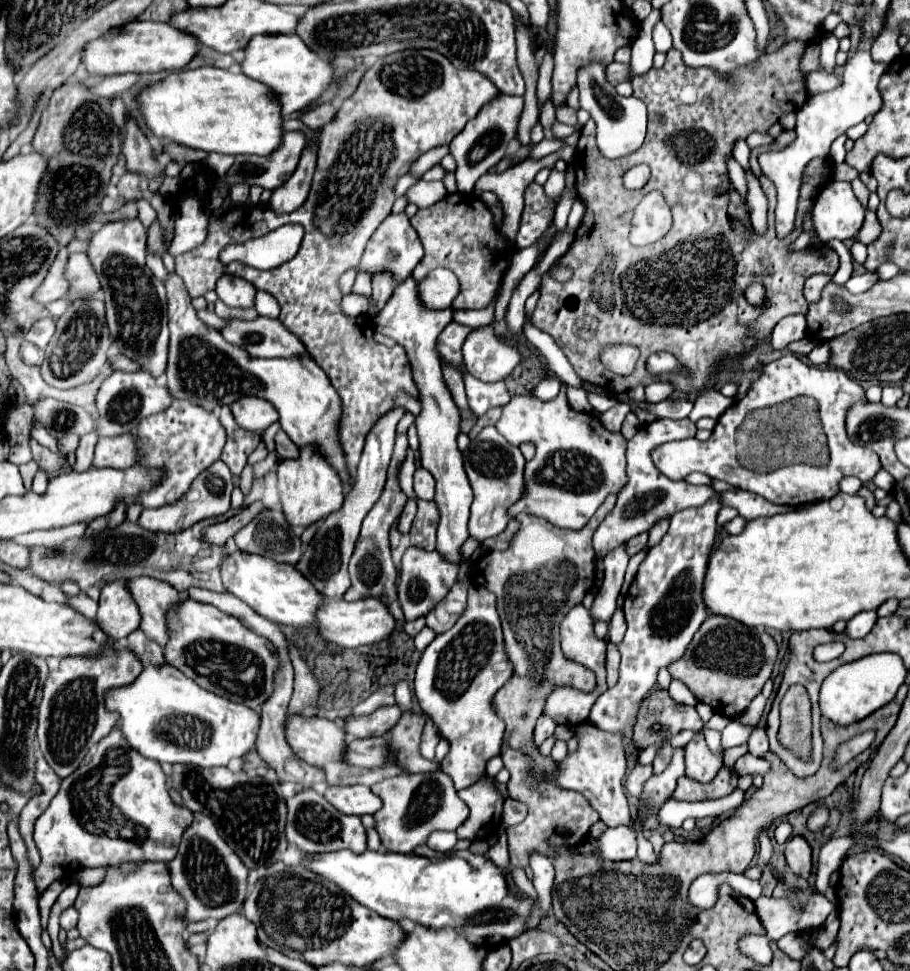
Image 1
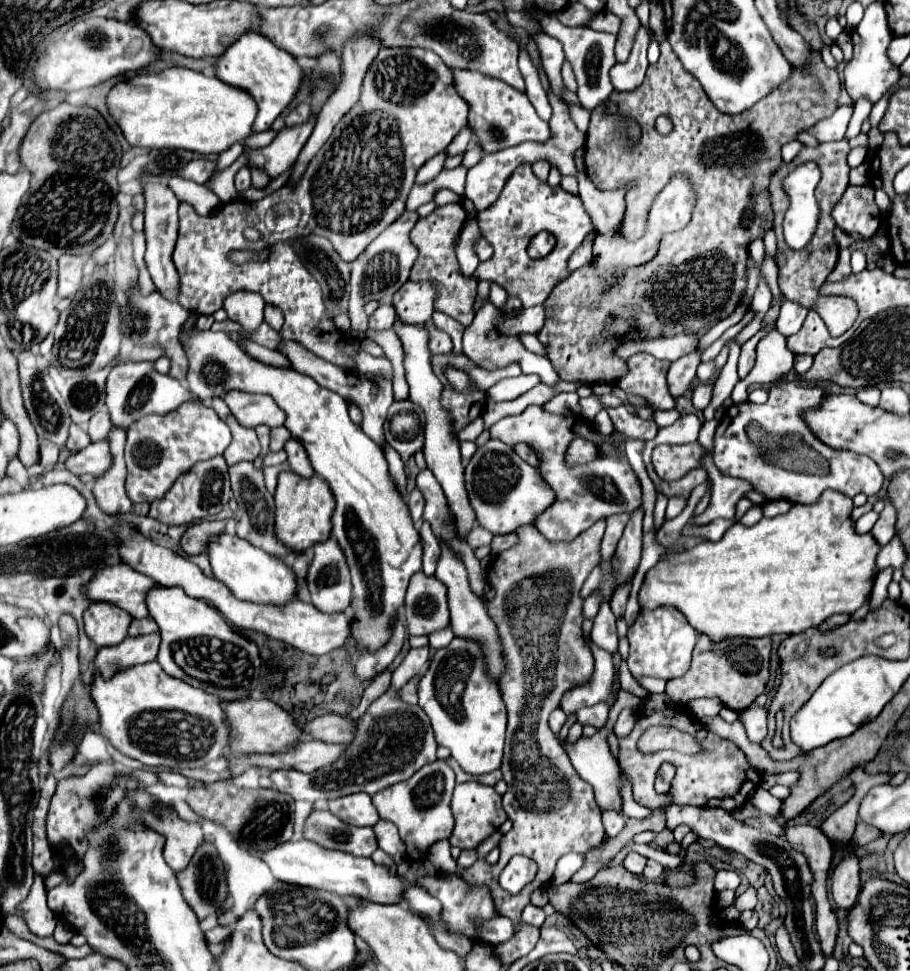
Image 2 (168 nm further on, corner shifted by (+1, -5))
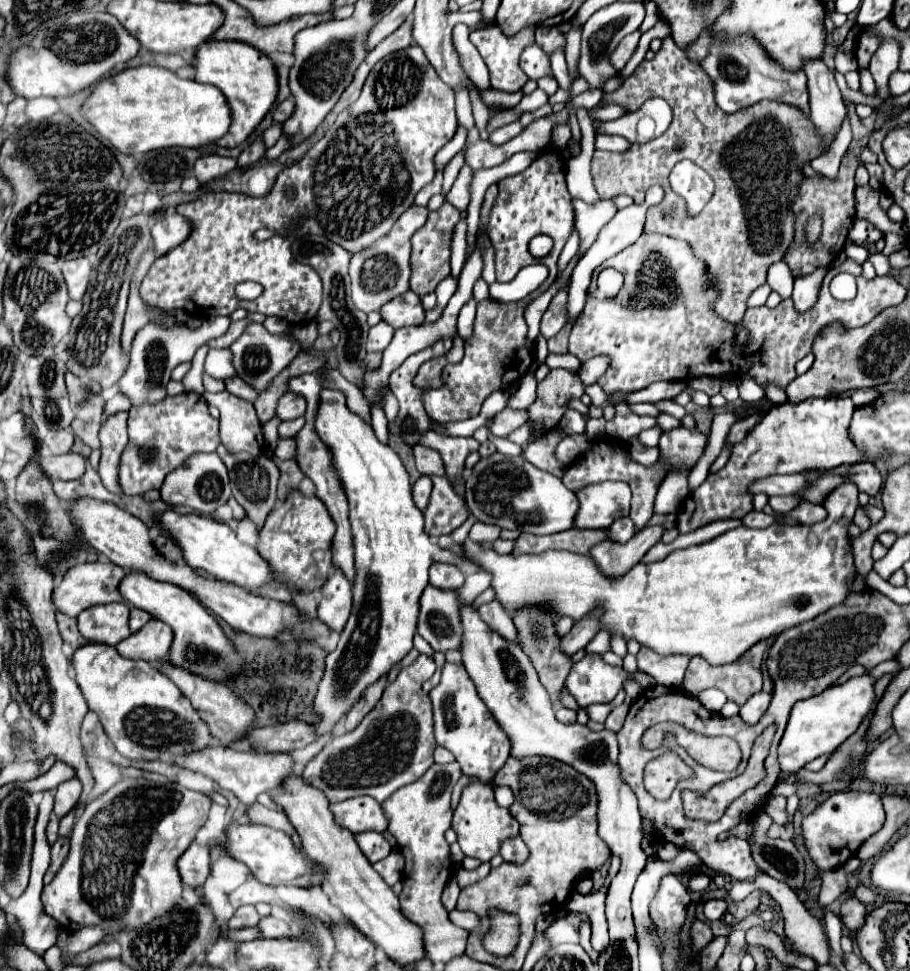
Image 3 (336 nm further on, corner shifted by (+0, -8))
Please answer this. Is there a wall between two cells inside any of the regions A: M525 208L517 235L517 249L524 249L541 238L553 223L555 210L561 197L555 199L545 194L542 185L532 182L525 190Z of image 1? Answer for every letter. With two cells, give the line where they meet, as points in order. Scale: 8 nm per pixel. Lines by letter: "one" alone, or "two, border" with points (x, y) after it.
A: one

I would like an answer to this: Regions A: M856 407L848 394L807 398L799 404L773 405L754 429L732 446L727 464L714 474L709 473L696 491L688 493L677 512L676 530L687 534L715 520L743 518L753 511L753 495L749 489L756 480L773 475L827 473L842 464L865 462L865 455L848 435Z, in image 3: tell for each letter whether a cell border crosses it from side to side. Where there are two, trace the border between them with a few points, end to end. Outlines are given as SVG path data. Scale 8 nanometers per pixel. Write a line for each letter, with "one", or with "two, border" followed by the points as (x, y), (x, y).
A: one

